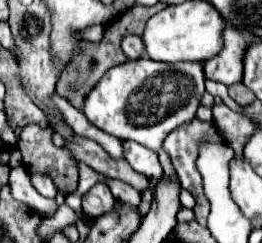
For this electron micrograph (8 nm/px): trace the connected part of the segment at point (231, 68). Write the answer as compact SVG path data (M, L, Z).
M224 28L224 48L204 62L204 74L208 80L232 86L242 80L242 54L246 40L236 28Z

